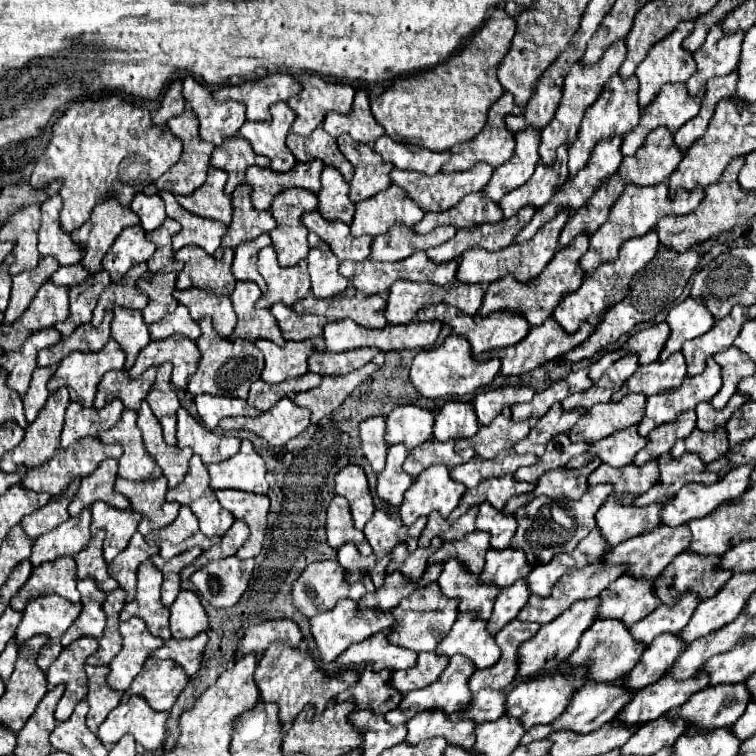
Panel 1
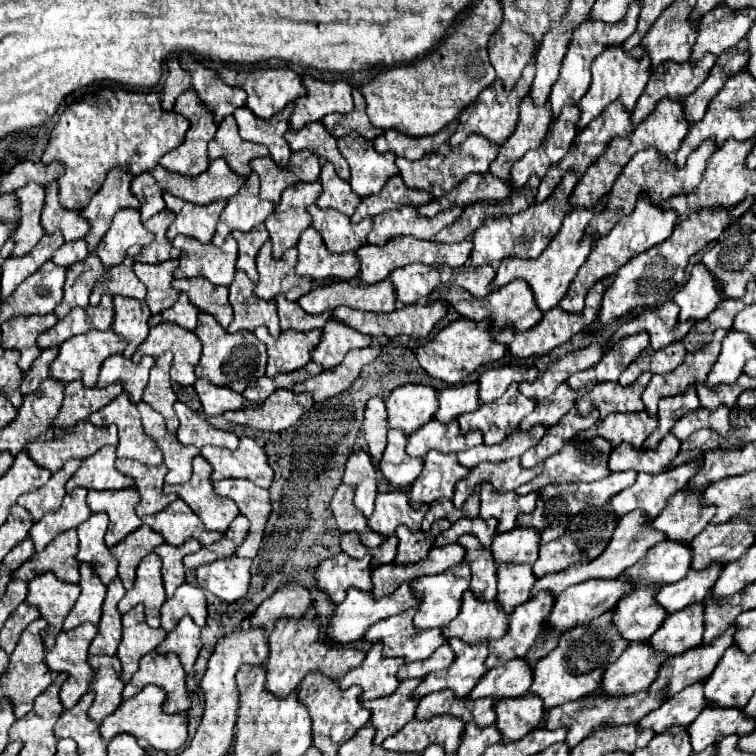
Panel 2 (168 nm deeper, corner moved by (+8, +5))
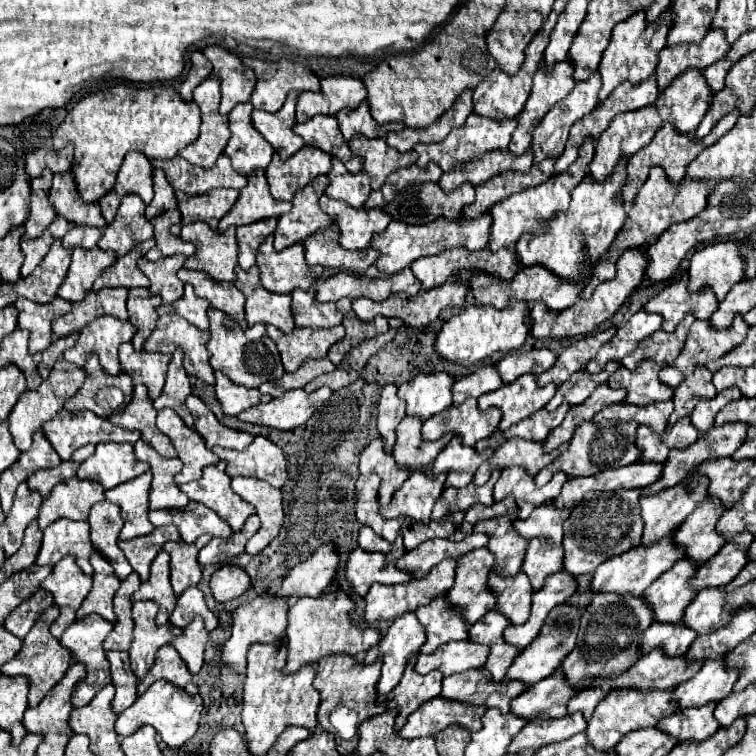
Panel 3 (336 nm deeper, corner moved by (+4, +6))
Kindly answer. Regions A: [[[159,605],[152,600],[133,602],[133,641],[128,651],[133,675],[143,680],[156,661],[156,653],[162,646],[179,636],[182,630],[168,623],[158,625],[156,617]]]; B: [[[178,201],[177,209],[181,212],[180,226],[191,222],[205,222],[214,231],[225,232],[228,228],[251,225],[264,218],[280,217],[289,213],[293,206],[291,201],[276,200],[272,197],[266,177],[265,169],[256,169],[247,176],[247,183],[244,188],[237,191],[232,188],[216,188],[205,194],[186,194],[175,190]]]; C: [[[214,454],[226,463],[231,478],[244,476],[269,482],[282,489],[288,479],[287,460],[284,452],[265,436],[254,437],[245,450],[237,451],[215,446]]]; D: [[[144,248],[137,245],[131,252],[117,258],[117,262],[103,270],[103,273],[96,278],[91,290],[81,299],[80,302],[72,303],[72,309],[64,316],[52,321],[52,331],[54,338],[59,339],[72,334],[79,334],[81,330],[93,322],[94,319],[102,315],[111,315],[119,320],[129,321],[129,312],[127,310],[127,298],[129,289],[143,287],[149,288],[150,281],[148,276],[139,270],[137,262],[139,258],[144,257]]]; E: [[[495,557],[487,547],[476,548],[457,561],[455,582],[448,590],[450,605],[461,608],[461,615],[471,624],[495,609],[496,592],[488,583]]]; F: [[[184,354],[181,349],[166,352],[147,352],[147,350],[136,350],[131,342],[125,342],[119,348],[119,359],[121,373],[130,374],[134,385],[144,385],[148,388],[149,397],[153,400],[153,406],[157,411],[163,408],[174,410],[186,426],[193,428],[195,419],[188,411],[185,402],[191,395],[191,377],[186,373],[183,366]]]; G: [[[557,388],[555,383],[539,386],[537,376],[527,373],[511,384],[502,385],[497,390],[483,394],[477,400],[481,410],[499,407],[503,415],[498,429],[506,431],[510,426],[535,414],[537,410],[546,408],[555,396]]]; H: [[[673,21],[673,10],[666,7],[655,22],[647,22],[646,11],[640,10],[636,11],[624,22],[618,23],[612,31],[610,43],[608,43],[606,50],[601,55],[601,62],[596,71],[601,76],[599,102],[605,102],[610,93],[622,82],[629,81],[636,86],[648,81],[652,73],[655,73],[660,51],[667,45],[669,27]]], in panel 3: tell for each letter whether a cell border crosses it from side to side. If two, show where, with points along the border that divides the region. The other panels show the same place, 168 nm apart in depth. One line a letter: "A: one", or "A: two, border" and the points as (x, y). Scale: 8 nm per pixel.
A: one
B: two, border (239, 191), (231, 208), (219, 220), (217, 230)
C: one
D: two, border (92, 289), (101, 286), (122, 286), (128, 289)
E: one
F: two, border (171, 352), (171, 360), (168, 364), (164, 385), (161, 392), (153, 400)
G: one
H: one

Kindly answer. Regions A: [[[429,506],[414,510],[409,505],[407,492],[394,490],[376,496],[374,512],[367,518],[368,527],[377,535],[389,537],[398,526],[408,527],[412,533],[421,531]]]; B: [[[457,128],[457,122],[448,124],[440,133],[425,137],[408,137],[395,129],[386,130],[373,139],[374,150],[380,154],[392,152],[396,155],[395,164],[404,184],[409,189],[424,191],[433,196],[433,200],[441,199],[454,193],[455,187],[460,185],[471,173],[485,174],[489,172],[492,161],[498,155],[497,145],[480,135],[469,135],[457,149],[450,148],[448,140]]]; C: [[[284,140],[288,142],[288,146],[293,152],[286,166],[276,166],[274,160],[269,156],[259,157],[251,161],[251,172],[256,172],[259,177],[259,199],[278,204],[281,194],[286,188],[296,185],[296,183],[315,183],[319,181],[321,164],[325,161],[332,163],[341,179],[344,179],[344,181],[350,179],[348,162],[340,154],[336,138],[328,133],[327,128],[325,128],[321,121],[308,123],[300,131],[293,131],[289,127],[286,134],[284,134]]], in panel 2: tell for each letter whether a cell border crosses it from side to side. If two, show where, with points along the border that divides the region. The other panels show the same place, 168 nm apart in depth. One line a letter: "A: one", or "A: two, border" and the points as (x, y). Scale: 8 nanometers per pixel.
A: one
B: two, border (447, 142), (445, 141), (434, 151), (417, 160), (410, 160), (402, 156), (397, 157)
C: two, border (293, 152), (306, 148), (322, 162)

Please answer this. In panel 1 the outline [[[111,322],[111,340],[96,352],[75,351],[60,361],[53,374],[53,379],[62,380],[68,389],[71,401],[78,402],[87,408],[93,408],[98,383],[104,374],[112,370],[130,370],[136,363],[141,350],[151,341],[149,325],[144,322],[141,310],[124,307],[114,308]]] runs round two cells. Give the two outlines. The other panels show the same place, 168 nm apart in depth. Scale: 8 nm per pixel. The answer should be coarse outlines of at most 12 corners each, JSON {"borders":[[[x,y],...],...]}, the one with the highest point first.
{"borders":[[[114,308],[111,339],[130,370],[151,341],[141,310]],[[111,339],[96,352],[60,361],[71,401],[93,408],[104,374],[122,370],[124,351]]]}

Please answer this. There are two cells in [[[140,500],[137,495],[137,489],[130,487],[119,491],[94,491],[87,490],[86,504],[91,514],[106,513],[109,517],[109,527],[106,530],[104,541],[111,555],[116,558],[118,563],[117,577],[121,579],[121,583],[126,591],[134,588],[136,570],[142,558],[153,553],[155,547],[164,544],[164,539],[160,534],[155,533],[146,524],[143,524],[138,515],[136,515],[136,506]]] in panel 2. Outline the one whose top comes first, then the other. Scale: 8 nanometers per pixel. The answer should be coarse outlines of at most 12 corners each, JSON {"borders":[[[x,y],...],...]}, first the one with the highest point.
{"borders":[[[134,487],[87,490],[91,514],[106,513],[107,547],[143,525]],[[143,524],[109,547],[118,563],[117,577],[134,588],[142,558],[164,544]]]}

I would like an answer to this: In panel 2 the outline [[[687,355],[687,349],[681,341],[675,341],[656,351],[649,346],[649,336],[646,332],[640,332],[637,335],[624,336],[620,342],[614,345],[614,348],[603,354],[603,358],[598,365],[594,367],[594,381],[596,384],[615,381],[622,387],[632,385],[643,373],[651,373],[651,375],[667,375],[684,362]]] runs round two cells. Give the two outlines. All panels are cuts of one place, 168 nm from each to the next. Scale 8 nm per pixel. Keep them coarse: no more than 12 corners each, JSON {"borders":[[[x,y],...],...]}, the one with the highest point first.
{"borders":[[[646,332],[624,336],[594,367],[595,383],[618,382],[646,347]],[[675,341],[646,347],[618,378],[632,385],[643,373],[667,375],[684,362],[687,349]]]}

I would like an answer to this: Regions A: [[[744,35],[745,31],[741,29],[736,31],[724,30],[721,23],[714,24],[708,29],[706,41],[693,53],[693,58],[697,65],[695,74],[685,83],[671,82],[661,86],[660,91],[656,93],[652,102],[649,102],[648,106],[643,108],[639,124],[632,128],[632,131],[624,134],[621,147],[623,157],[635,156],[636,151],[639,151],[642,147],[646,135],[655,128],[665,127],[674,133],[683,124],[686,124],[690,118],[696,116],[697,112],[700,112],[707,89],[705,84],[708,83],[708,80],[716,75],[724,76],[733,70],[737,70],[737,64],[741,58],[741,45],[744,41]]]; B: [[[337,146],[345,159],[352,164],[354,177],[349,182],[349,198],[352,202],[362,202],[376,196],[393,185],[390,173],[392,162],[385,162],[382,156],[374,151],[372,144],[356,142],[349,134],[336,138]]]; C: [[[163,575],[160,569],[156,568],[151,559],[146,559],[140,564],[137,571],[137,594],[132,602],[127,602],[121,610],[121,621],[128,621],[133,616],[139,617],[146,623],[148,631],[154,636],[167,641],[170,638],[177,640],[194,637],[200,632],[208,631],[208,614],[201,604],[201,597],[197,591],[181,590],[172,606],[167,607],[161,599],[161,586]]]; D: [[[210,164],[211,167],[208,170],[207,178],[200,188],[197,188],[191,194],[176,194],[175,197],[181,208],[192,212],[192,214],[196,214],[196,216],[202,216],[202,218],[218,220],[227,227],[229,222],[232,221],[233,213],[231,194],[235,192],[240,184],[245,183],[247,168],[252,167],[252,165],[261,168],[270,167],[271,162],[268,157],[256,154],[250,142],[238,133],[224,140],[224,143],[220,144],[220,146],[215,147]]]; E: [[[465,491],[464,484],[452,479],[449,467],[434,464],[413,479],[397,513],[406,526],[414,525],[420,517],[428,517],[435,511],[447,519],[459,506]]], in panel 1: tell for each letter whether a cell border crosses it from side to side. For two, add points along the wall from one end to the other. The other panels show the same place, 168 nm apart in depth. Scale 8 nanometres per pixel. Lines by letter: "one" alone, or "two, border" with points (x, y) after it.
A: two, border (685, 82), (687, 88), (693, 93), (704, 85)
B: one
C: two, border (169, 607), (168, 629), (172, 637)
D: two, border (211, 167), (220, 168), (227, 174), (223, 190), (230, 195)
E: one

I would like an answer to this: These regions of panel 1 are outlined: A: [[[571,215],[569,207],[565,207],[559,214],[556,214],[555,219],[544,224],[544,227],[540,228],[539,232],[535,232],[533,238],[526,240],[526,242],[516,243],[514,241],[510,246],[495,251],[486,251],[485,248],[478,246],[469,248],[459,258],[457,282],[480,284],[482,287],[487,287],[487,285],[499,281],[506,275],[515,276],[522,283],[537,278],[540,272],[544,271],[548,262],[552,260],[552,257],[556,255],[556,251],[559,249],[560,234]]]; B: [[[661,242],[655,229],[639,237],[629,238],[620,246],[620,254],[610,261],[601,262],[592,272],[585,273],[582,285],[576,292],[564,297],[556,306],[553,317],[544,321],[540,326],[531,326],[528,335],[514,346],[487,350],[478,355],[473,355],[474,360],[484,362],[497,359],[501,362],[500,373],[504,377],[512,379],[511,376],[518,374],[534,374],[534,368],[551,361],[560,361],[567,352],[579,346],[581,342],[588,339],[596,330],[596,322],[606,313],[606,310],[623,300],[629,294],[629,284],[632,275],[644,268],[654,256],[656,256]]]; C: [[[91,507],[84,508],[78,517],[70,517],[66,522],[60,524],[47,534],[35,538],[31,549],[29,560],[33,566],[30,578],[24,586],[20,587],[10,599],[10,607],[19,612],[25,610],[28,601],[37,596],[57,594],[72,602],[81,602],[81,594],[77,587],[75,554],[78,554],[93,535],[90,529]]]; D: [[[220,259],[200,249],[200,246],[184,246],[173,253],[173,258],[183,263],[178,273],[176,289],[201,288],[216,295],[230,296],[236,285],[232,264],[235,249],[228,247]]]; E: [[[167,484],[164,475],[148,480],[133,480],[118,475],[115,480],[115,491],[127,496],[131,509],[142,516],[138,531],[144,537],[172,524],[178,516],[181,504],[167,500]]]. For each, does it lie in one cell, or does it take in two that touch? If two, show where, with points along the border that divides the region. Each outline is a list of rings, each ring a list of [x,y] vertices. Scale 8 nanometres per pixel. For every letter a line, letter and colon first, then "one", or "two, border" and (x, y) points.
A: one
B: two, border (553, 316), (568, 332), (578, 329), (584, 321), (595, 322)
C: two, border (72, 556), (62, 555), (33, 567)
D: one
E: one

